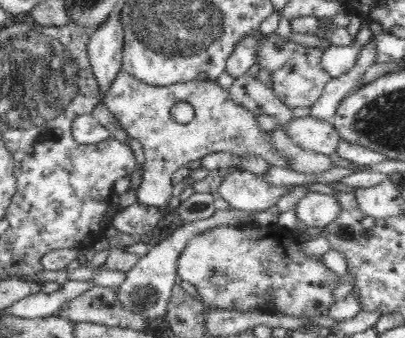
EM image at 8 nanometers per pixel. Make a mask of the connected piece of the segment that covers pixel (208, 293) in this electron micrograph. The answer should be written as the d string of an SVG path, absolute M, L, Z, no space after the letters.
M257 224L240 226L222 225L216 226L216 228L203 230L202 232L195 234L191 239L188 239L188 242L186 243L186 246L184 247L184 250L182 251L182 254L178 260L177 274L180 275L182 281L188 282L196 287L199 293L198 300L203 302L203 304L209 308L209 311L211 311L214 307L218 309L219 306L223 303L230 311L234 310L254 313L260 310L269 311L270 313L284 313L290 317L297 318L330 316L328 315L328 310L330 310L330 306L332 306L332 304L335 304L333 291L335 288L341 285L342 280L338 278L334 271L330 270L330 268L324 265L324 263L321 261L321 256L308 256L307 254L304 254L304 252L302 252L299 248L298 254L290 254L290 258L282 258L282 252L280 252L280 258L272 258L272 248L274 248L274 250L278 250L278 248L274 246L274 242L268 238L268 235L265 232L262 232L263 228Z

